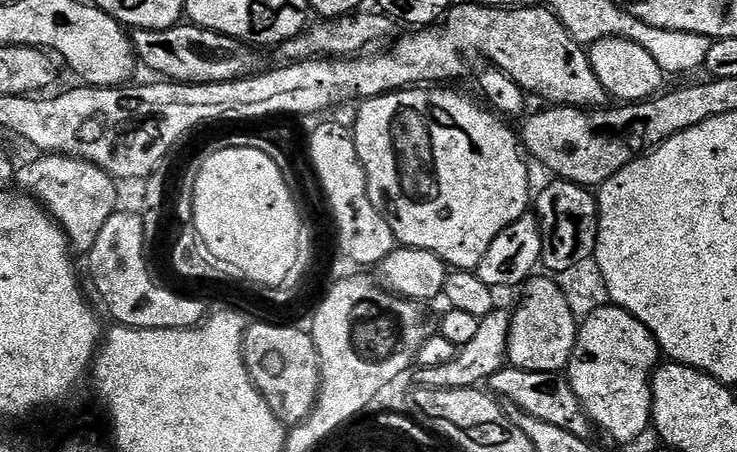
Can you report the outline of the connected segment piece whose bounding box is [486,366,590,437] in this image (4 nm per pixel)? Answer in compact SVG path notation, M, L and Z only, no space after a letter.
M505 366L486 381L486 388L501 401L518 406L519 410L534 418L540 418L542 422L550 422L550 426L558 426L575 436L589 435L589 418L584 413L584 407L578 402L578 394L574 394L567 375L559 372L527 372Z

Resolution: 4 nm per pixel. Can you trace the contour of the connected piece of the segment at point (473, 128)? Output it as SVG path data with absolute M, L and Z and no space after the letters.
M417 86L405 88L399 92L389 92L387 96L375 96L370 106L360 106L357 110L357 124L350 129L352 141L358 150L358 158L362 162L362 170L366 174L366 186L370 194L370 202L382 215L388 217L390 230L394 230L397 245L418 250L430 250L430 254L438 254L449 269L475 270L486 258L486 250L490 250L490 242L506 230L514 222L518 222L530 208L530 201L534 196L534 187L528 181L528 164L517 133L507 128L505 121L495 111L475 104L456 92L446 92L442 86Z

